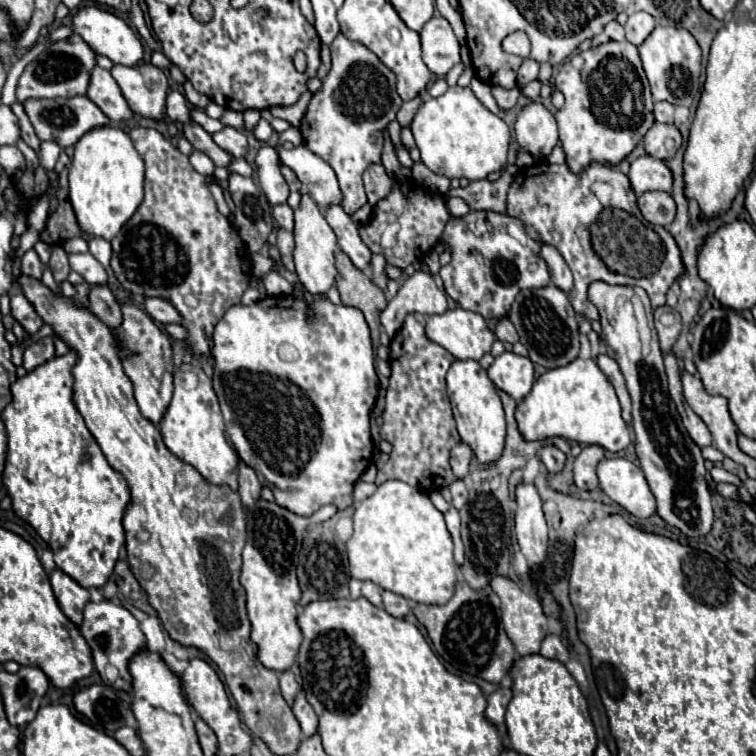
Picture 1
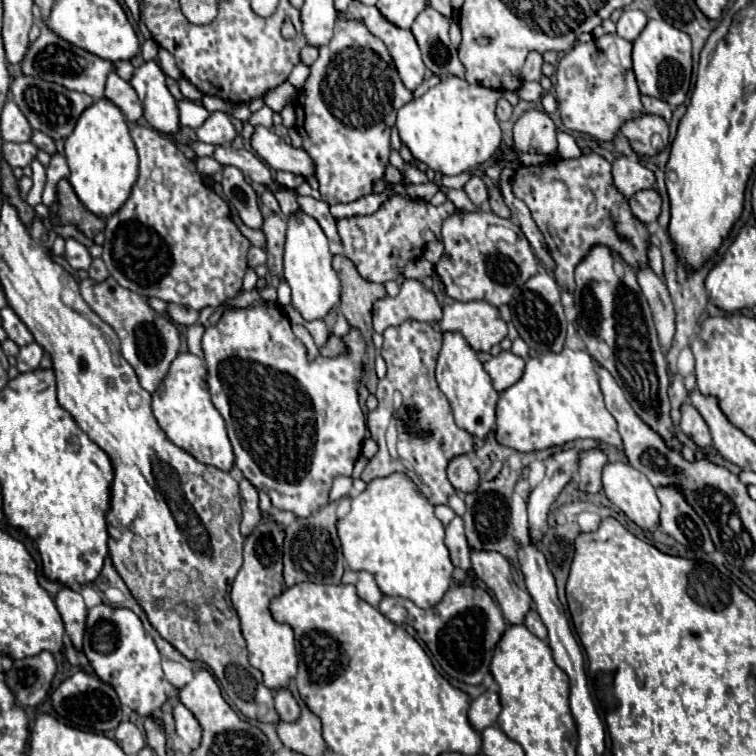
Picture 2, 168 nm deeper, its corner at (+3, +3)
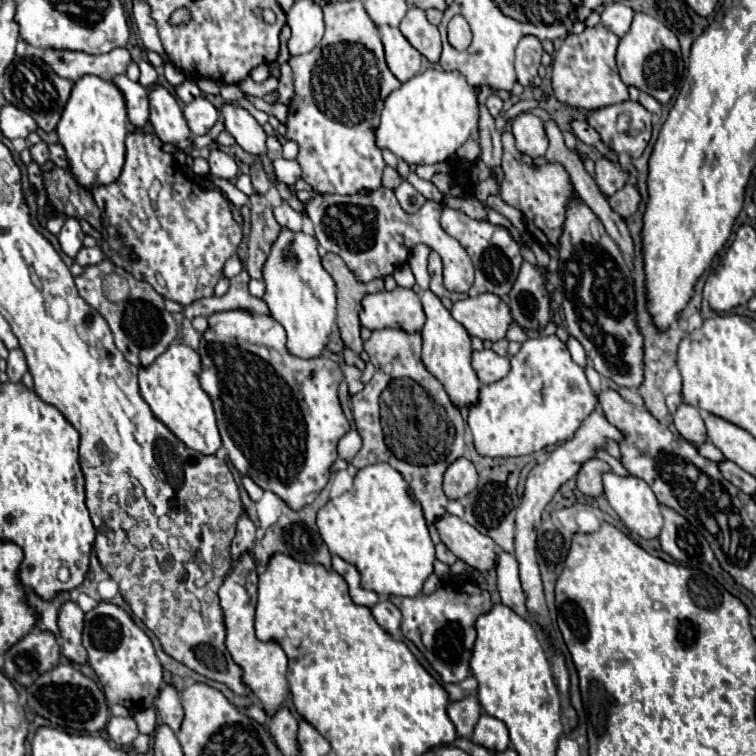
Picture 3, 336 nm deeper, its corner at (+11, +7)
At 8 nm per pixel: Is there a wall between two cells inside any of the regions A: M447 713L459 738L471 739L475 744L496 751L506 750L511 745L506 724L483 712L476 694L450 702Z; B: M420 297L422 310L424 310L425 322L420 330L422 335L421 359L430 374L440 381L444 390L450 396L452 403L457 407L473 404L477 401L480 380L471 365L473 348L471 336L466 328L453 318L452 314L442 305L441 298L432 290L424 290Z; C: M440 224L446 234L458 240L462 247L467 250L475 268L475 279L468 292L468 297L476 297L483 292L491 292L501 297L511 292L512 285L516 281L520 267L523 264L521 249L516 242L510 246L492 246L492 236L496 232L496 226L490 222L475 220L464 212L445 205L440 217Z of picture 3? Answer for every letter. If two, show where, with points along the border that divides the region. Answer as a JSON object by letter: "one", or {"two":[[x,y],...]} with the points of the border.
{"A":{"two":[[483,712],[475,723],[471,738]]},"B":"one","C":"one"}

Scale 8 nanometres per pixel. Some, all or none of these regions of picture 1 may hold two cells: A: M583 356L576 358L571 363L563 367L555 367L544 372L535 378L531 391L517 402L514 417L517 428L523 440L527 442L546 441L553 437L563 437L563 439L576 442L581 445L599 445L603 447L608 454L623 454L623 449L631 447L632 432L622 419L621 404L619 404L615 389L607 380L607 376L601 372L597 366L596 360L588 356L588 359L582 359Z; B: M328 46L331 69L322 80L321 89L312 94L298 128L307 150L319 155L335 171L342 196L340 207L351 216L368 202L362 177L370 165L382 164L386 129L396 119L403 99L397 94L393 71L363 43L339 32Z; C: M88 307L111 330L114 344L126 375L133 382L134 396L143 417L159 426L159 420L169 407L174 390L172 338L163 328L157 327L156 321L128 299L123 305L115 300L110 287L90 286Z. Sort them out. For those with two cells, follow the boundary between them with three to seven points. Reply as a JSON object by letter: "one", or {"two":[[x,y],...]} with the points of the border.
{"A":"one","B":"one","C":{"two":[[120,305],[121,322],[117,326],[110,328]]}}

